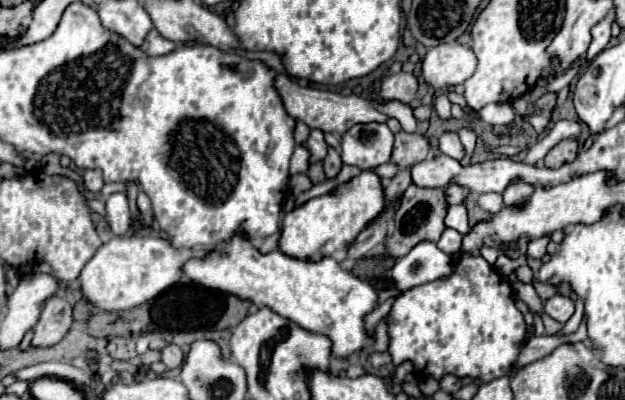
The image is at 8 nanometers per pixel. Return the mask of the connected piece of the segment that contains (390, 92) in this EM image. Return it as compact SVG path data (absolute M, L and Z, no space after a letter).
M398 72L398 74L392 74L392 76L384 78L378 94L384 100L394 100L396 98L396 100L402 100L402 102L408 102L410 106L414 106L416 88L418 88L418 80L414 78L414 74Z

